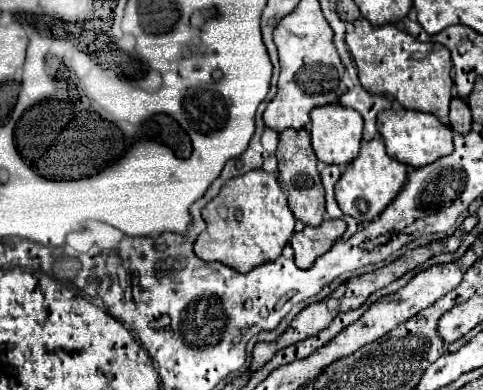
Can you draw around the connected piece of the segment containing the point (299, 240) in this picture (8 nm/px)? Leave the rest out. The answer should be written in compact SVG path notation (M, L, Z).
M342 219L322 221L318 227L304 227L294 233L290 245L294 249L294 261L300 269L310 269L316 257L326 253L346 231L346 223Z

